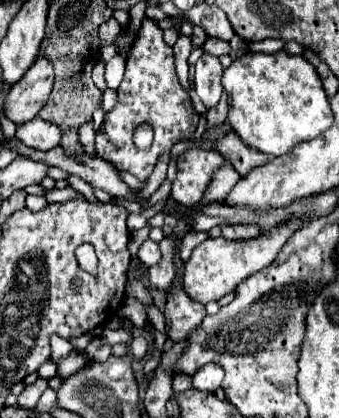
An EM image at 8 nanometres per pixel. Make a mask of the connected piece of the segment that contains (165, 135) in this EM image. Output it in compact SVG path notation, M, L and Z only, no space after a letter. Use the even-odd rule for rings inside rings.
M145 18L141 30L137 32L131 56L127 58L125 78L117 92L119 104L109 114L105 114L105 122L97 132L97 156L117 166L119 170L131 172L141 182L146 182L157 160L177 142L191 138L199 124L199 116L191 104L191 98L179 84L173 62L173 48L165 44L163 30L159 30L151 18ZM141 124L149 124L155 134L153 144L147 150L137 148L133 142L135 128Z

